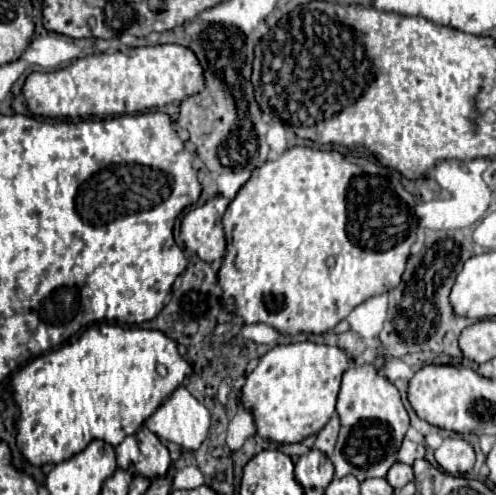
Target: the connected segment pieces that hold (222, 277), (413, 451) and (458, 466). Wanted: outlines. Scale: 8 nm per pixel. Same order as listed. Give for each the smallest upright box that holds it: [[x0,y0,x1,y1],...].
[[217,146,415,334],[397,440,425,464],[435,438,475,476]]

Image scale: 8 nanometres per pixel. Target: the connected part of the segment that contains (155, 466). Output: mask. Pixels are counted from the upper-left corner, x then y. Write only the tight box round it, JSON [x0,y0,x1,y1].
[135,426,171,478]

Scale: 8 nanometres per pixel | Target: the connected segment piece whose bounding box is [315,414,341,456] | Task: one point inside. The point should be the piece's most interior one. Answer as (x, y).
(327, 436)

